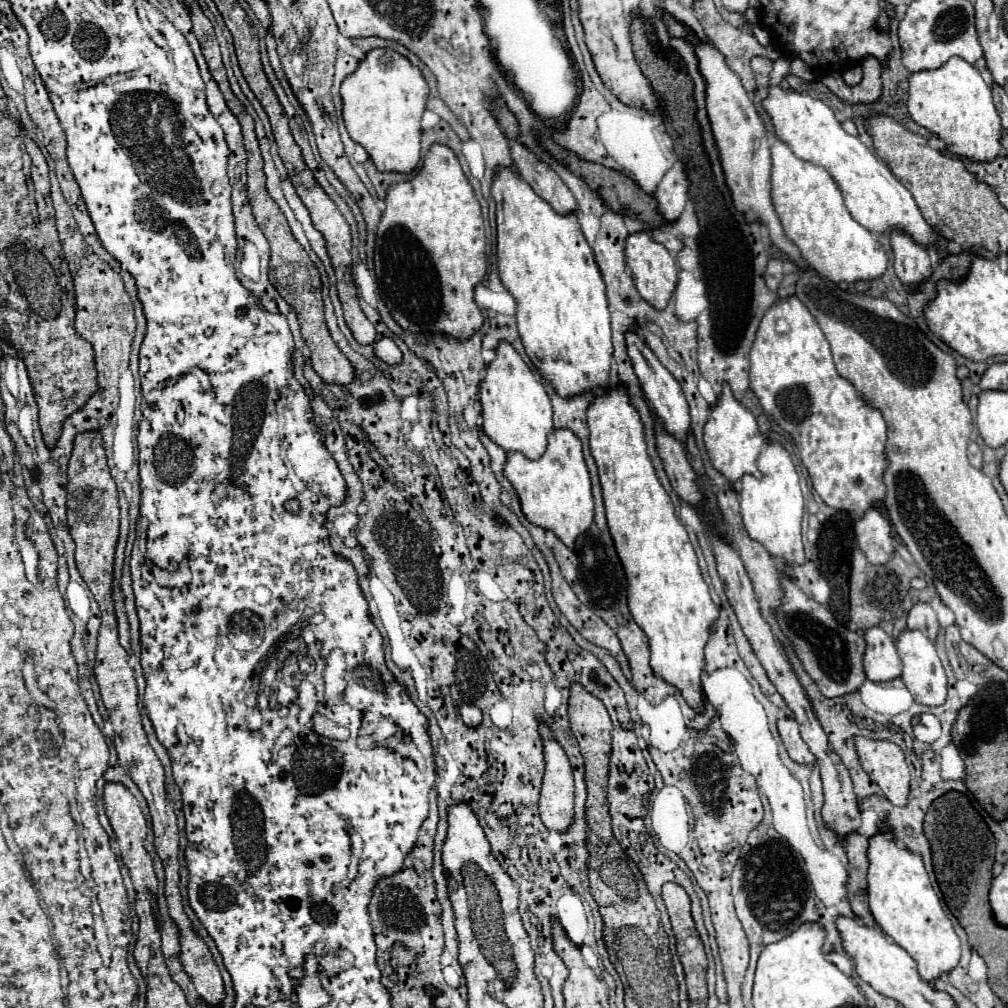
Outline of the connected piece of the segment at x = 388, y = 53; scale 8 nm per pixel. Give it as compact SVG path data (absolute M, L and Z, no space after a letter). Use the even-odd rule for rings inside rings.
M374 48L366 54L364 60L360 60L358 68L344 78L340 94L344 102L344 124L352 140L366 148L376 168L380 172L402 172L402 174L412 172L420 162L420 134L422 134L420 118L422 112L426 110L426 98L428 98L428 82L422 76L422 72L396 50Z

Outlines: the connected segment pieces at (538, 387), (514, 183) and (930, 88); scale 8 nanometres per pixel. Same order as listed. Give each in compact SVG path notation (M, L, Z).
M506 340L498 344L496 358L486 368L480 402L484 416L482 428L490 436L490 440L494 440L506 452L522 452L530 460L538 460L538 456L542 456L542 452L546 450L548 434L554 430L552 402L542 382L534 376L530 366Z
M498 166L494 172L492 196L496 202L498 222L496 256L500 280L516 298L518 332L528 358L538 368L538 372L546 380L550 380L550 384L554 384L558 392L562 392L562 396L570 396L570 392L586 392L592 386L606 388L612 366L612 336L606 284L594 260L592 248L584 238L576 212L554 212L554 208L546 200L542 200L514 168L504 166Z
M952 56L944 66L936 70L914 72L910 76L908 92L910 118L948 142L950 152L972 158L976 162L990 162L1004 152L998 140L998 136L1002 136L1000 116L992 102L990 86L982 80L976 66L964 58Z

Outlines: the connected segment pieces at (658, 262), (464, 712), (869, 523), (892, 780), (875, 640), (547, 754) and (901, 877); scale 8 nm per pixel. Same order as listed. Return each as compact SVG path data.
M648 230L630 234L626 238L626 250L624 252L626 252L626 264L630 266L630 270L634 274L634 282L636 282L640 296L646 302L650 302L654 308L664 310L674 288L676 288L676 280L678 280L678 266L676 266L674 256L670 256L666 246L656 242Z
M460 704L460 716L468 726L478 726L482 722L482 712L472 704Z
M870 508L864 518L854 524L856 542L872 564L886 564L894 554L894 538L890 522L874 508Z
M856 738L856 750L860 754L862 768L882 788L882 794L894 806L906 806L910 792L910 772L902 750L884 740Z
M870 628L864 634L866 654L864 670L872 682L890 682L902 674L902 662L892 638L882 628Z
M546 724L540 726L540 734L544 740L544 758L546 758L546 774L544 774L544 784L542 784L542 792L540 792L540 818L546 828L566 832L568 826L572 824L572 818L574 818L572 766L568 762L568 756L562 750L562 746L554 740L554 734Z
M886 828L868 838L868 902L876 924L902 946L916 962L924 980L932 982L942 972L950 972L960 960L960 938L934 892L922 856L896 846L894 830Z

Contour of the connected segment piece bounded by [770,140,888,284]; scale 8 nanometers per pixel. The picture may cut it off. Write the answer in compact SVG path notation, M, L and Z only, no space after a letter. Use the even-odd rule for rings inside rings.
M780 140L772 152L772 202L784 234L800 248L802 258L826 280L854 284L858 280L874 280L886 272L888 256L878 238L858 224L844 206L842 194L822 166L806 162Z

